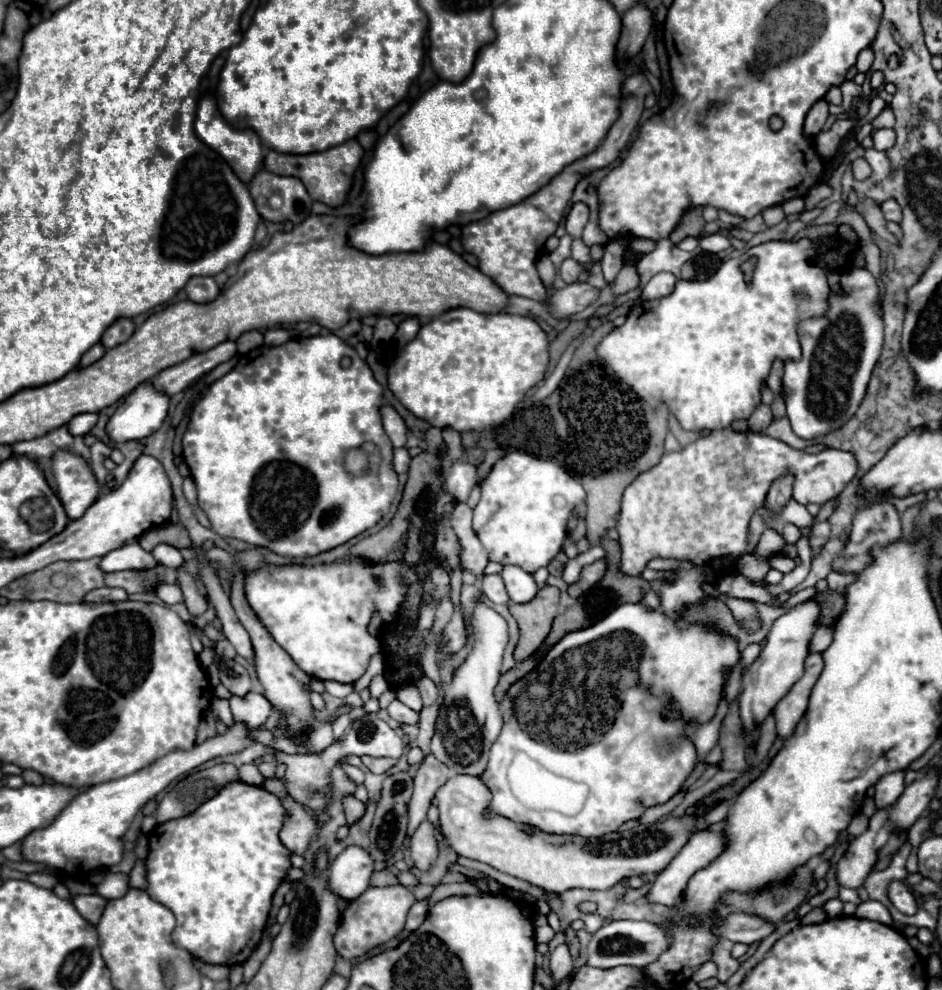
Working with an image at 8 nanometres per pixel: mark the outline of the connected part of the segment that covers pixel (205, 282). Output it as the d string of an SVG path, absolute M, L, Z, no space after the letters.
M204 276L204 278L190 278L186 284L186 294L192 302L204 304L204 302L212 302L218 296L220 288L216 286L214 278Z

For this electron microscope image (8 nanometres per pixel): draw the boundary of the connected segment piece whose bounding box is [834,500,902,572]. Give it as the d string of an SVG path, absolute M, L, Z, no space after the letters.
M876 500L864 508L858 508L852 520L852 532L850 532L850 542L844 546L842 554L834 560L834 570L840 572L862 572L870 562L872 562L872 550L884 548L896 540L900 540L902 528L900 528L900 514L894 508L894 504L886 500Z

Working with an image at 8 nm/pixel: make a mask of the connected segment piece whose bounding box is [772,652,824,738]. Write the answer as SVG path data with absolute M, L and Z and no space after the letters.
M812 652L808 658L806 658L806 672L804 676L788 690L788 694L774 706L774 718L776 718L776 730L778 730L778 736L782 738L788 738L796 724L800 722L800 718L804 716L806 712L806 706L808 706L808 698L810 698L810 692L812 692L812 686L816 684L820 672L824 668L824 660L822 660L822 654L818 652Z

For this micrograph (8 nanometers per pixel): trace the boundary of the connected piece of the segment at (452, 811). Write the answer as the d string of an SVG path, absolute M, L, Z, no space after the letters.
M454 776L436 792L440 828L448 846L458 856L486 862L500 872L558 894L570 888L608 890L630 876L658 874L682 850L682 846L696 832L698 824L694 816L670 816L656 824L640 824L632 830L618 832L604 840L588 840L582 836L554 836L502 816L486 818L484 812L490 804L490 798L490 790L478 776Z

